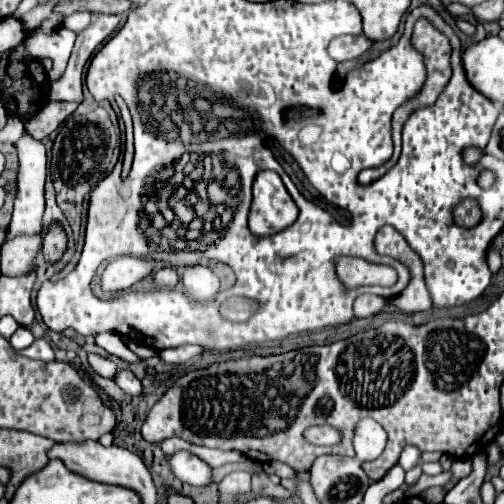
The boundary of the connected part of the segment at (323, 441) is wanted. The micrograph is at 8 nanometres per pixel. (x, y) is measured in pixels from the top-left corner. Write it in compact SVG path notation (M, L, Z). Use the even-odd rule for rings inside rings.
M331 426L307 428L305 436L307 436L307 442L309 442L309 444L321 444L321 446L339 444L339 440L343 438L343 436L339 436L339 430L337 430L337 428L331 428Z

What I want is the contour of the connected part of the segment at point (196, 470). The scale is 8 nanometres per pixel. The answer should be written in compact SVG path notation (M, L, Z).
M177 452L175 456L169 458L169 464L173 474L181 482L187 482L193 486L213 484L213 468L189 452Z

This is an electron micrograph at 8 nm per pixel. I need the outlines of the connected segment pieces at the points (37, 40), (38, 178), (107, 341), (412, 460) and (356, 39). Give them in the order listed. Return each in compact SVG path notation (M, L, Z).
M59 28L51 34L43 34L43 32L31 32L25 36L23 40L23 48L25 52L29 52L29 56L41 60L41 58L51 58L53 60L53 68L47 74L49 82L55 82L57 76L63 76L65 68L67 68L67 60L71 54L75 42L75 32L67 30L67 28Z
M27 132L16 142L19 159L19 178L17 178L17 198L15 198L15 210L13 220L9 226L9 240L17 234L37 234L43 230L43 213L45 210L45 176L47 176L47 158L45 158L45 146L41 141L35 140Z
M115 332L97 334L97 336L95 336L95 342L97 342L97 346L101 346L103 350L107 350L109 354L113 354L113 356L125 360L127 364L141 364L141 362L145 362L145 360L139 358L135 352L131 352L131 350L127 348L127 344L121 340L121 336L115 334Z
M405 446L403 452L401 452L399 466L401 466L403 470L409 470L409 468L413 468L417 462L419 462L419 450L417 450L415 446Z
M359 34L359 36L337 36L329 44L329 56L337 62L353 60L353 58L359 58L363 52L367 52L371 44L373 42L369 38L365 38L363 34Z

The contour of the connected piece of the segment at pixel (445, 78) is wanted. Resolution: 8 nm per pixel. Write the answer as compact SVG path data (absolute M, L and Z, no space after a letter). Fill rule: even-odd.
M417 20L417 24L415 24L415 28L413 28L413 36L411 36L411 44L413 44L413 48L417 50L417 52L421 52L423 54L423 60L425 60L425 68L427 68L427 80L425 80L425 84L423 84L423 88L421 88L421 92L419 94L415 94L411 100L407 100L405 104L401 104L397 110L395 110L395 114L393 114L393 142L395 142L395 152L393 152L393 156L391 156L391 160L387 160L383 166L379 166L379 168L369 168L369 170L363 170L361 174L359 174L359 182L361 184L369 184L369 182L375 182L375 180L379 180L389 168L393 168L395 166L395 162L397 162L397 158L399 158L399 154L401 154L401 130L403 130L403 124L405 124L405 120L409 118L409 114L411 112L415 112L417 108L423 108L423 106L431 106L435 100L437 100L437 96L441 94L441 90L445 88L445 84L449 82L449 78L451 78L451 74L449 74L449 40L439 32L439 30L435 30L427 20Z

